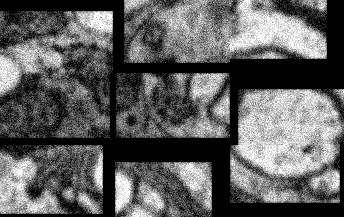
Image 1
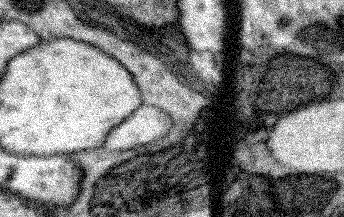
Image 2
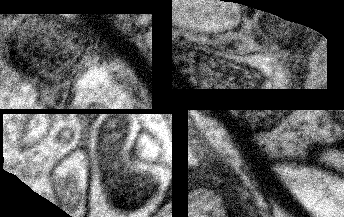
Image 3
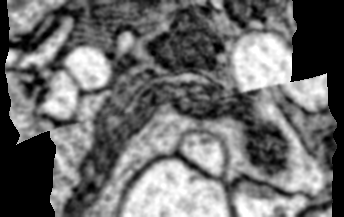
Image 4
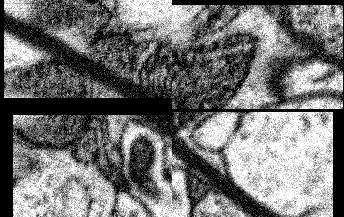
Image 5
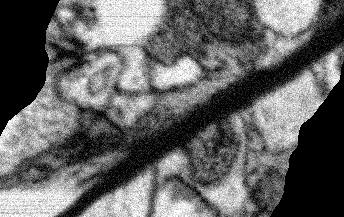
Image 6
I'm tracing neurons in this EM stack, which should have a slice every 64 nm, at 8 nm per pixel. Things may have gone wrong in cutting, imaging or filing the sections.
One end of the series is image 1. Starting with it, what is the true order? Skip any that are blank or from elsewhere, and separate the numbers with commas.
1, 4, 6, 2, 5, 3

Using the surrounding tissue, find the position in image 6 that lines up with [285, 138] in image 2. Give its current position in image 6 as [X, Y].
[275, 24]

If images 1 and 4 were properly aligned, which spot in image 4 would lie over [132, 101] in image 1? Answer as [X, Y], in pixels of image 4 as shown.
[157, 62]

